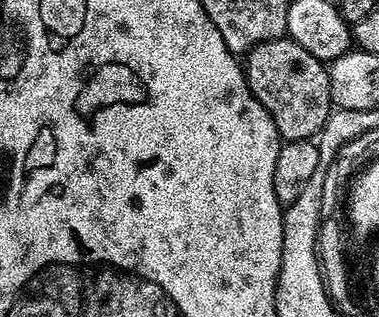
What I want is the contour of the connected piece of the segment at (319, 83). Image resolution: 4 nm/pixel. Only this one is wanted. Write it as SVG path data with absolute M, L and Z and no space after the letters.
M282 37L260 43L244 56L245 80L251 93L267 109L275 121L278 136L285 141L313 141L320 136L334 106L329 88L329 71L322 60L315 58L294 39Z

